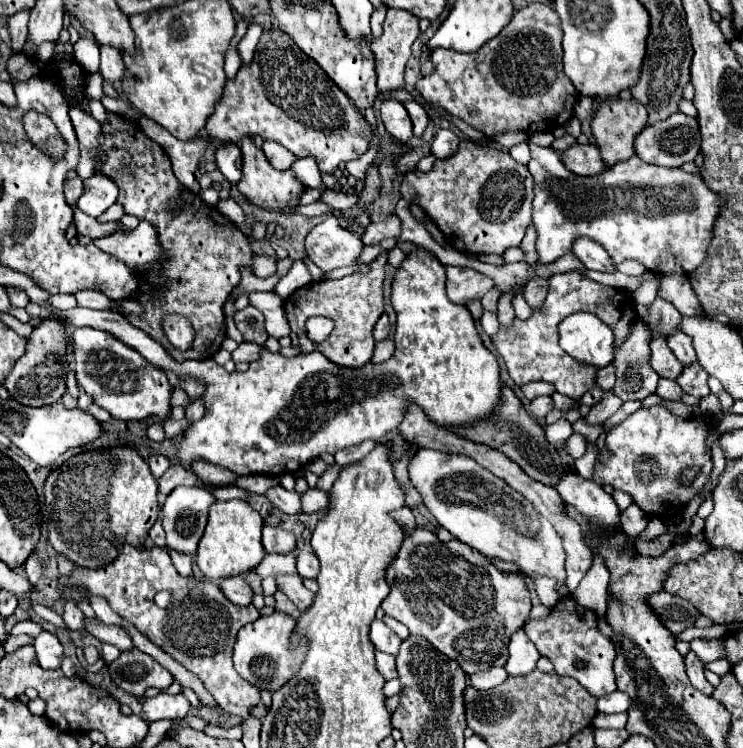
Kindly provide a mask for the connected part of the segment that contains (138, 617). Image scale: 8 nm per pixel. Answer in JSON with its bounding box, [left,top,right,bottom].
[68,544,260,718]

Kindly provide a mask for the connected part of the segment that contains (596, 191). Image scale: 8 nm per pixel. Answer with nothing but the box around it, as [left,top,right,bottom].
[528,144,726,274]

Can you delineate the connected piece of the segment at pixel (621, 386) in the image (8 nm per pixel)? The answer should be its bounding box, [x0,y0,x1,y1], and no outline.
[612,320,658,400]

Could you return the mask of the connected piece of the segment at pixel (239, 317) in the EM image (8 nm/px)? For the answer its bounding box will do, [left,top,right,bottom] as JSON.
[234,306,268,344]

